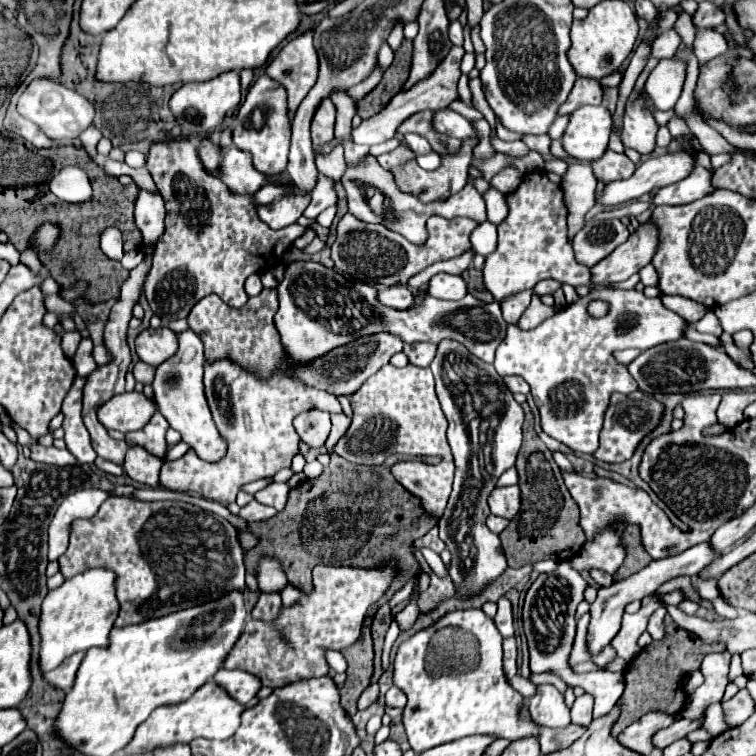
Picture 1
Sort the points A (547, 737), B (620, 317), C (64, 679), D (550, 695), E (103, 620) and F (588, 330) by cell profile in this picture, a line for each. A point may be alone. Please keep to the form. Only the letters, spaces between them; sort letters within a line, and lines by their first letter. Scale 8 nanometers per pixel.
A
B F
C
D
E

